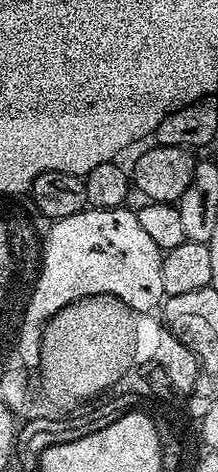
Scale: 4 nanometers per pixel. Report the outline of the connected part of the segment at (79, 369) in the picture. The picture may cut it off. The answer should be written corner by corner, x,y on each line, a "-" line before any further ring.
111,294
84,296
59,310
45,324
44,365
45,387
49,396
70,400
79,394
87,394
96,388
103,388
109,381
122,379
124,371
135,364
135,326
137,316
132,308

